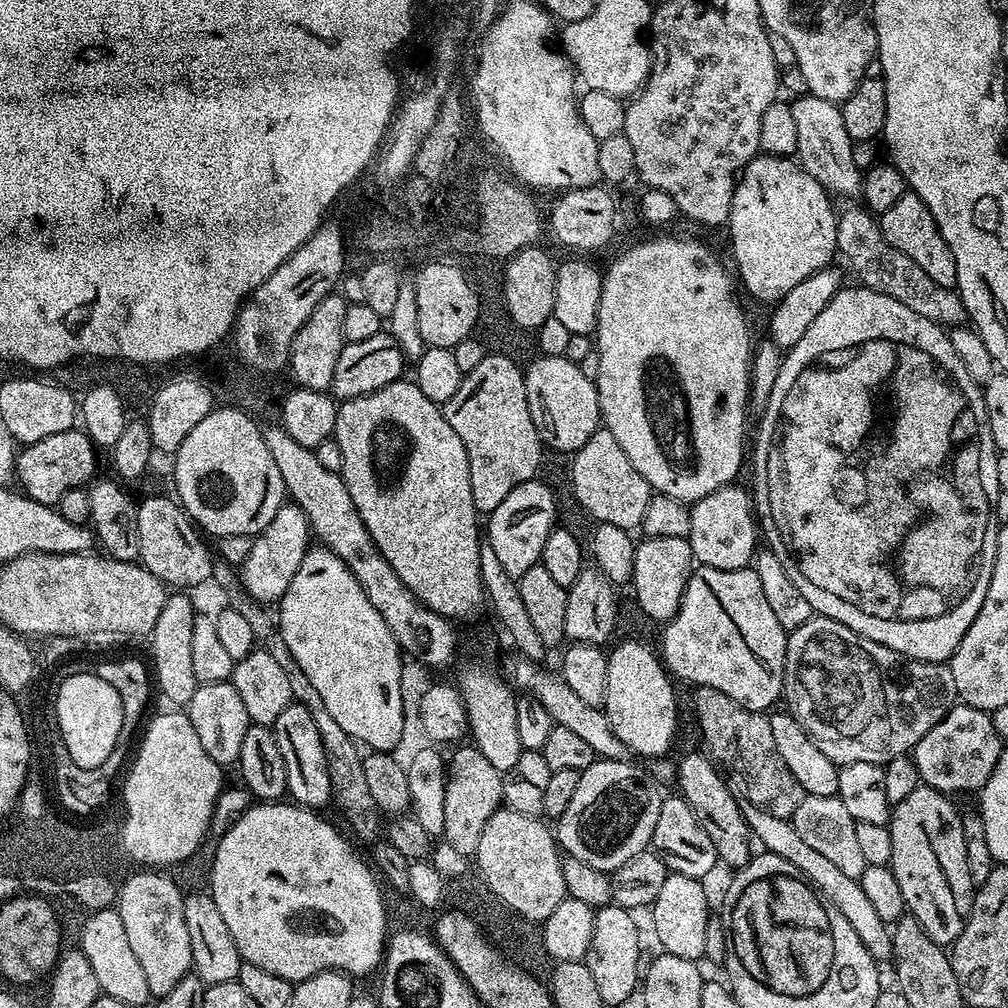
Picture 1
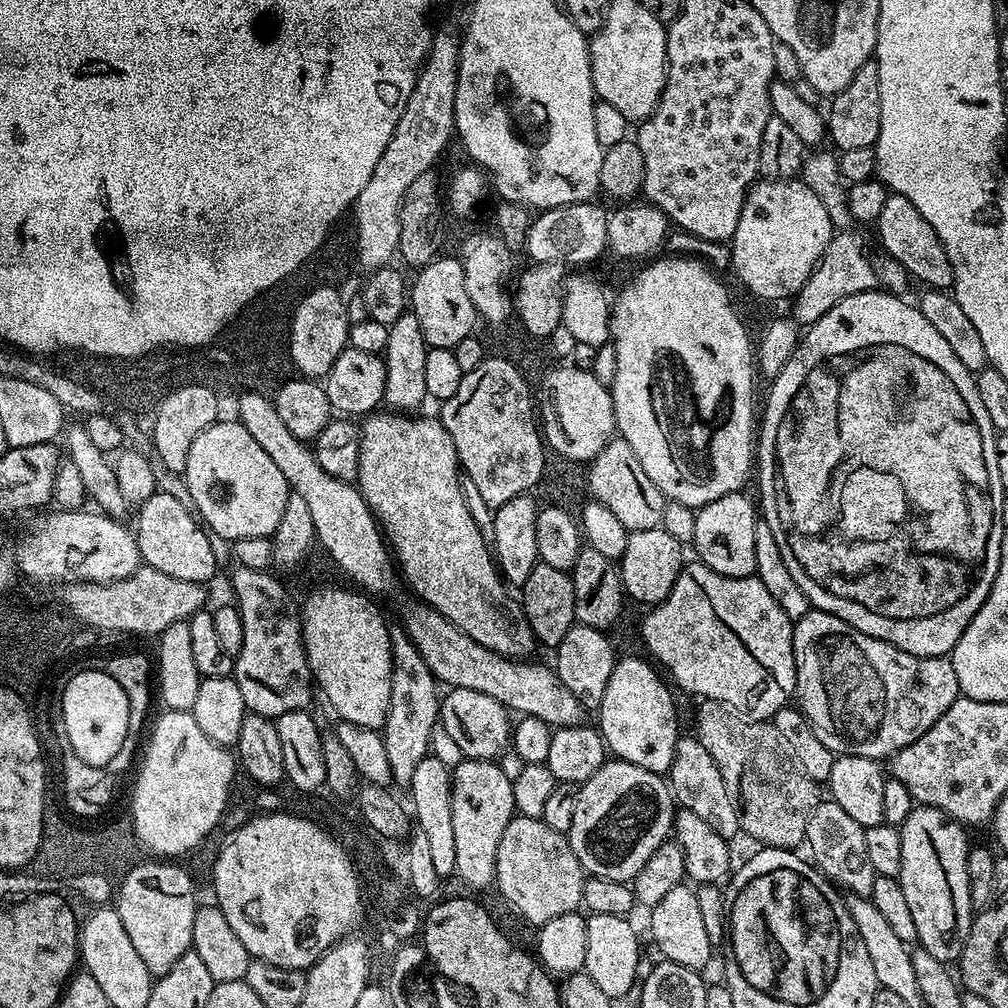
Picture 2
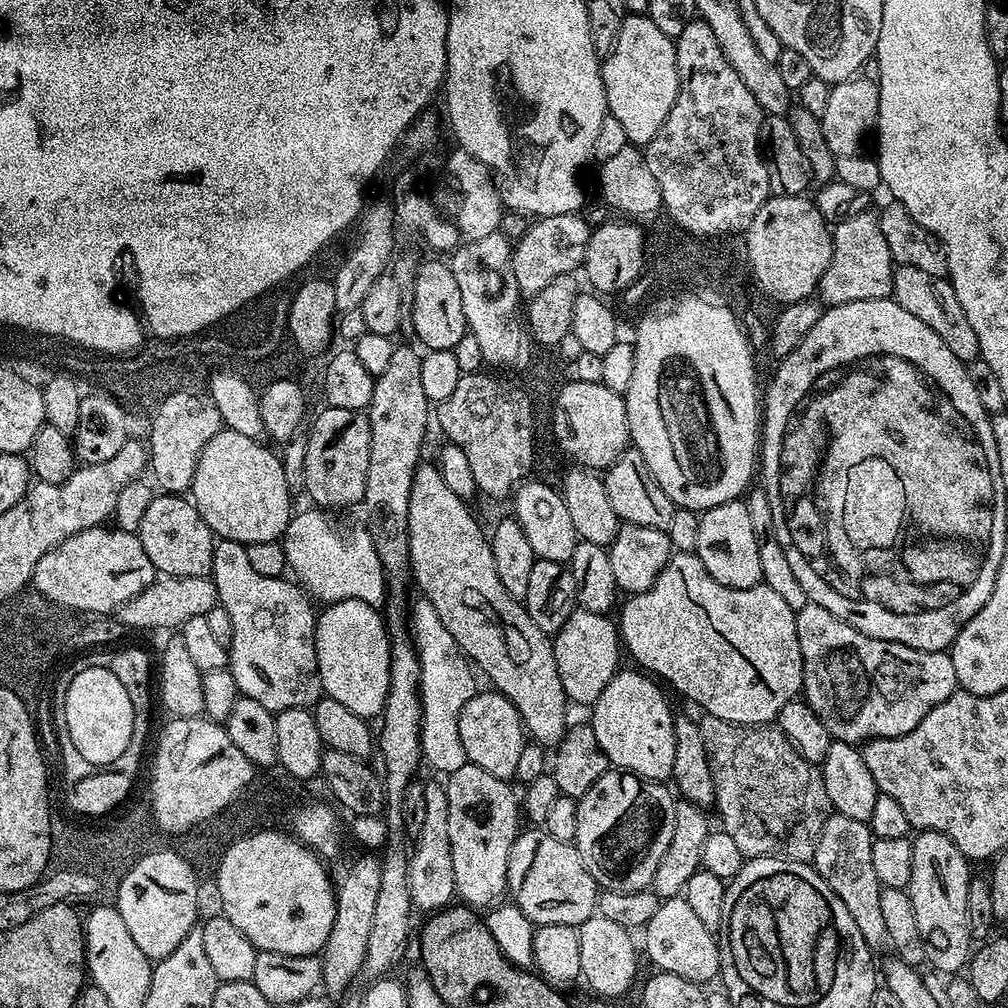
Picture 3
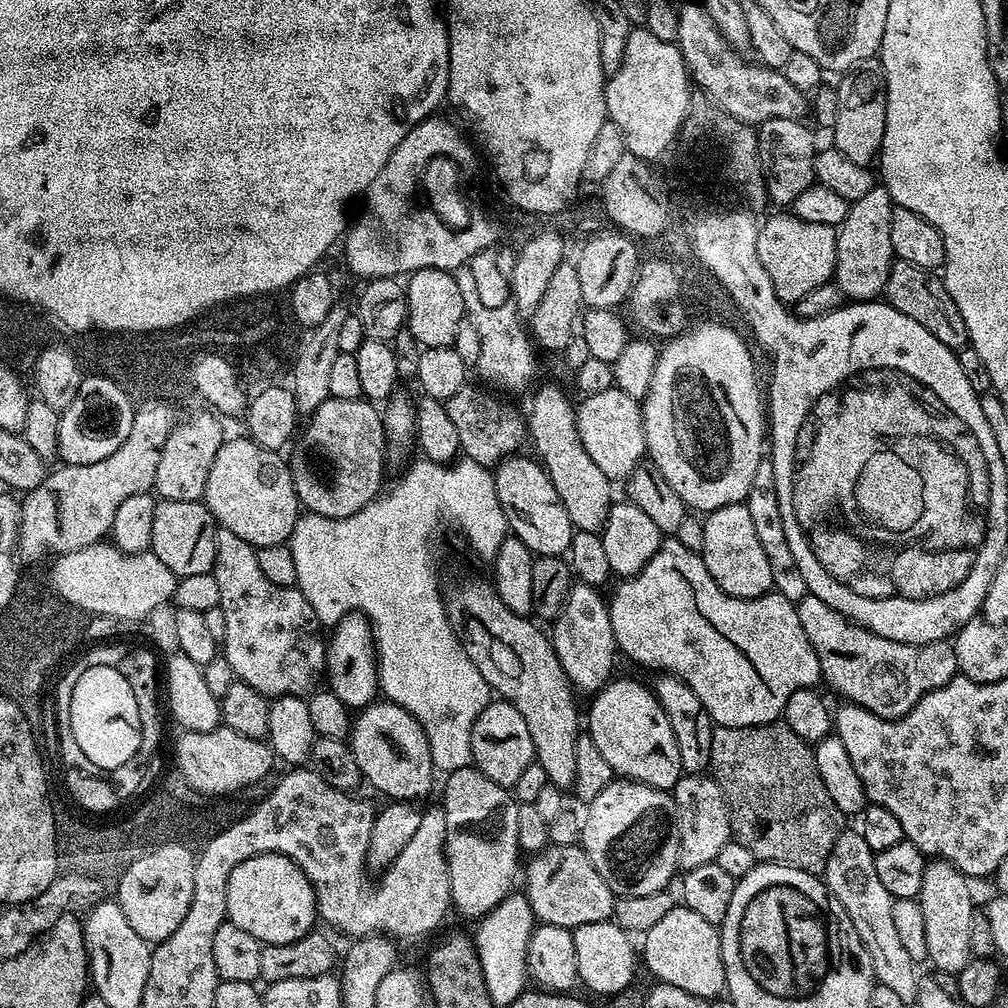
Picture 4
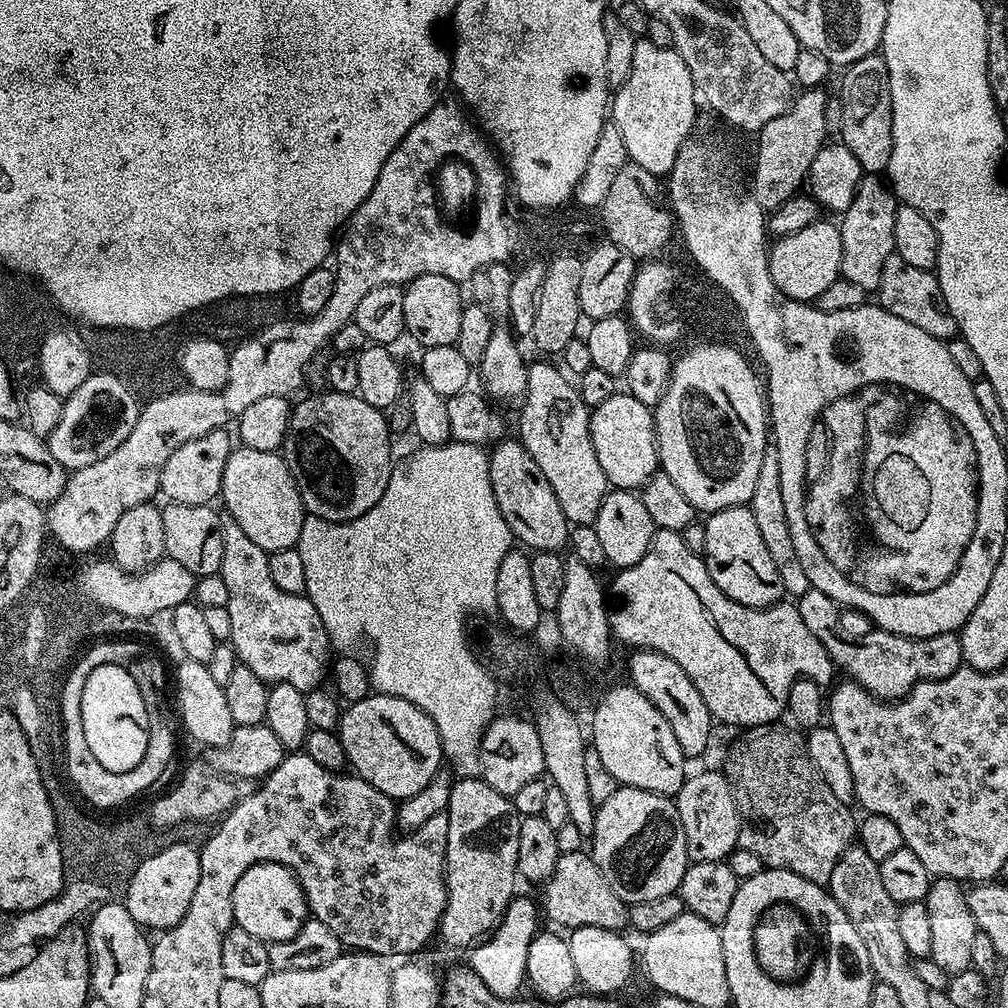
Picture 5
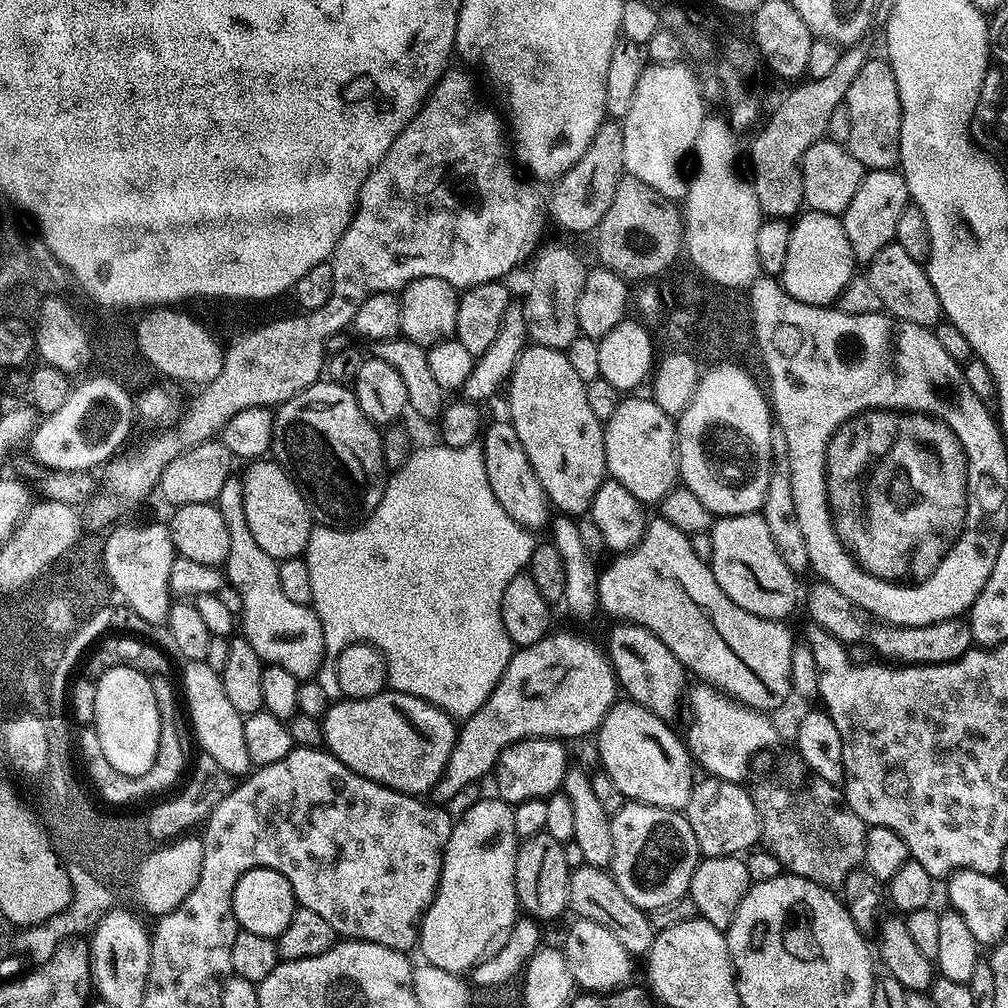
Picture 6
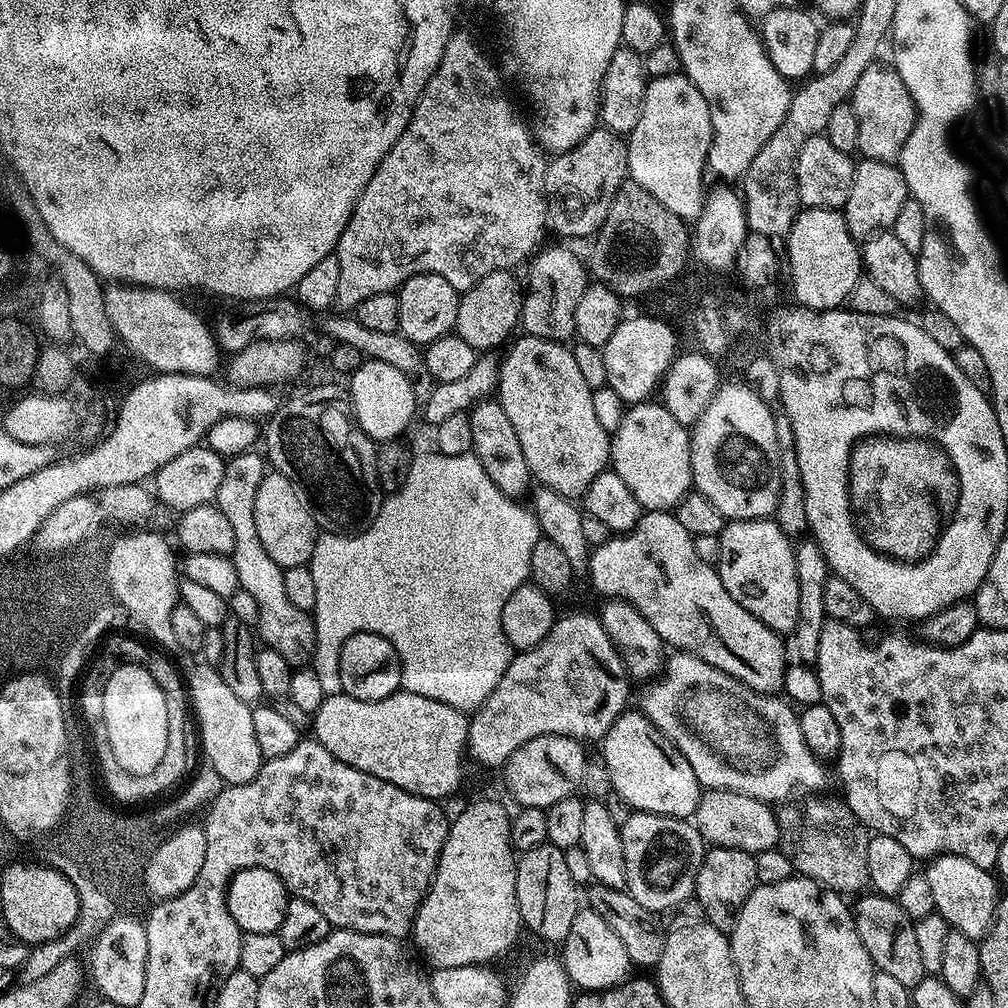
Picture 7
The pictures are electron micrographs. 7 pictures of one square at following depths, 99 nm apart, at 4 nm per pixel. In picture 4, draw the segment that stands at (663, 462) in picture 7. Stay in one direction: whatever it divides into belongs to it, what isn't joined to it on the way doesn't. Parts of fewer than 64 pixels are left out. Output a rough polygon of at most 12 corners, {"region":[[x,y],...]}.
{"region":[[613,386],[575,405],[586,454],[613,482],[645,459],[641,401]]}

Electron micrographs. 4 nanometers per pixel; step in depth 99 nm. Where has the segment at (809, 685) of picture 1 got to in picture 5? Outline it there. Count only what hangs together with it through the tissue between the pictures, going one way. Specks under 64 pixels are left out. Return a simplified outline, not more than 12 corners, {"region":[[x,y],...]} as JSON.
{"region":[[809,588],[798,607],[833,665],[878,700],[964,664],[957,633],[851,636],[841,605]]}

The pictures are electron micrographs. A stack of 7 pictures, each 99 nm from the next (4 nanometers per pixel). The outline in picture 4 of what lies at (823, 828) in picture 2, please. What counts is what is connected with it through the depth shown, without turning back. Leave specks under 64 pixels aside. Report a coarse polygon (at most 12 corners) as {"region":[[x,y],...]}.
{"region":[[859,831],[832,844],[823,877],[876,980],[915,1001],[918,965]]}

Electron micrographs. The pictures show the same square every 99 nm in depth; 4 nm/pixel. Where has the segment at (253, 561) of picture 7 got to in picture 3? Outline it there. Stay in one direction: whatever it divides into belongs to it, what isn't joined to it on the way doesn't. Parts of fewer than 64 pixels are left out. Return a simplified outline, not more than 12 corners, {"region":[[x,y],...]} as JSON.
{"region":[[212,545],[236,691],[271,712],[322,698],[317,609]]}

